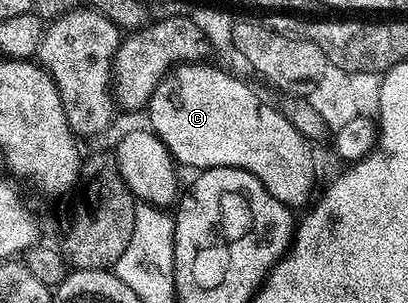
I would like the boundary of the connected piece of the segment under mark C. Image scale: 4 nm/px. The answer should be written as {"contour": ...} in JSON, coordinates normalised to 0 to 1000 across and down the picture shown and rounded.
{"contour":[[[441,211],[392,267],[355,350],[355,373],[370,383],[370,436],[382,439],[404,472],[404,485],[441,548],[461,545],[475,564],[542,551],[596,558],[618,571],[659,630],[659,644],[676,650],[691,677],[750,680],[765,660],[762,634],[772,624],[772,531],[762,521],[765,482],[755,462],[730,439],[696,373],[652,347],[591,257],[507,211]]]}

